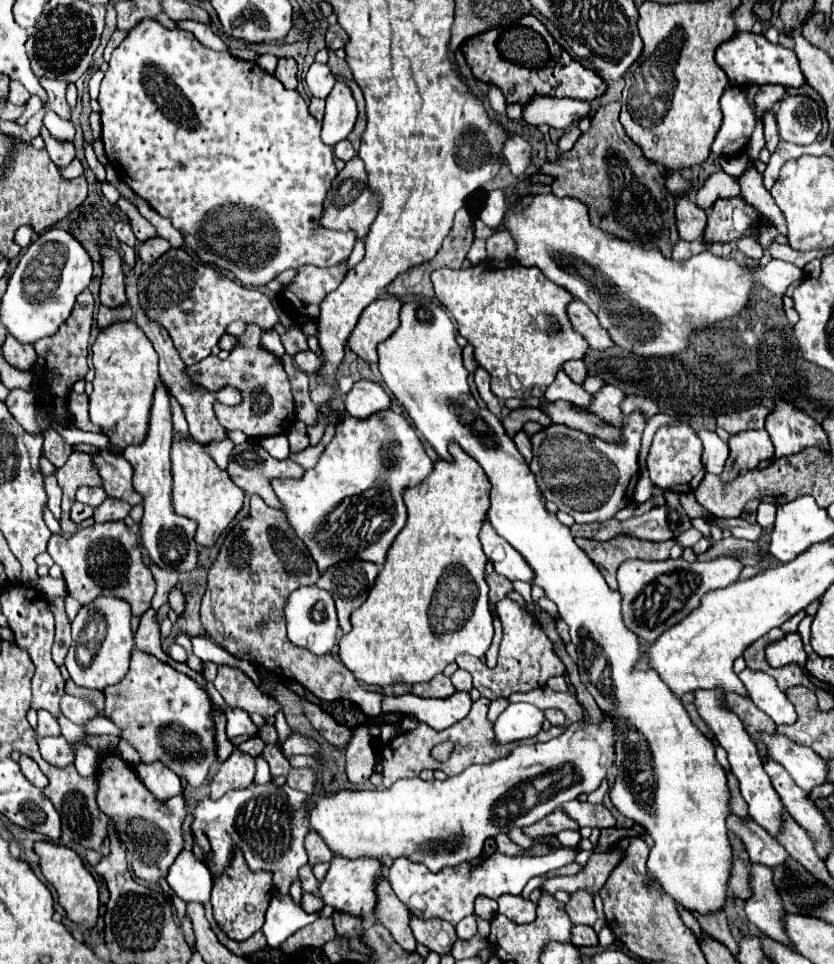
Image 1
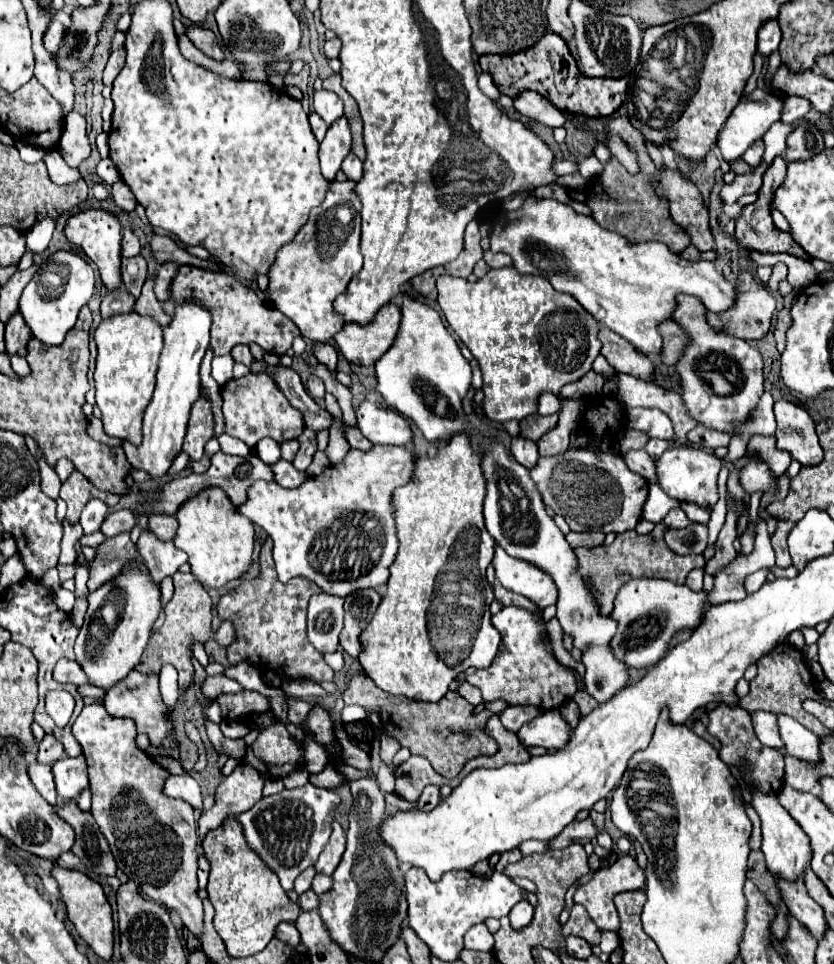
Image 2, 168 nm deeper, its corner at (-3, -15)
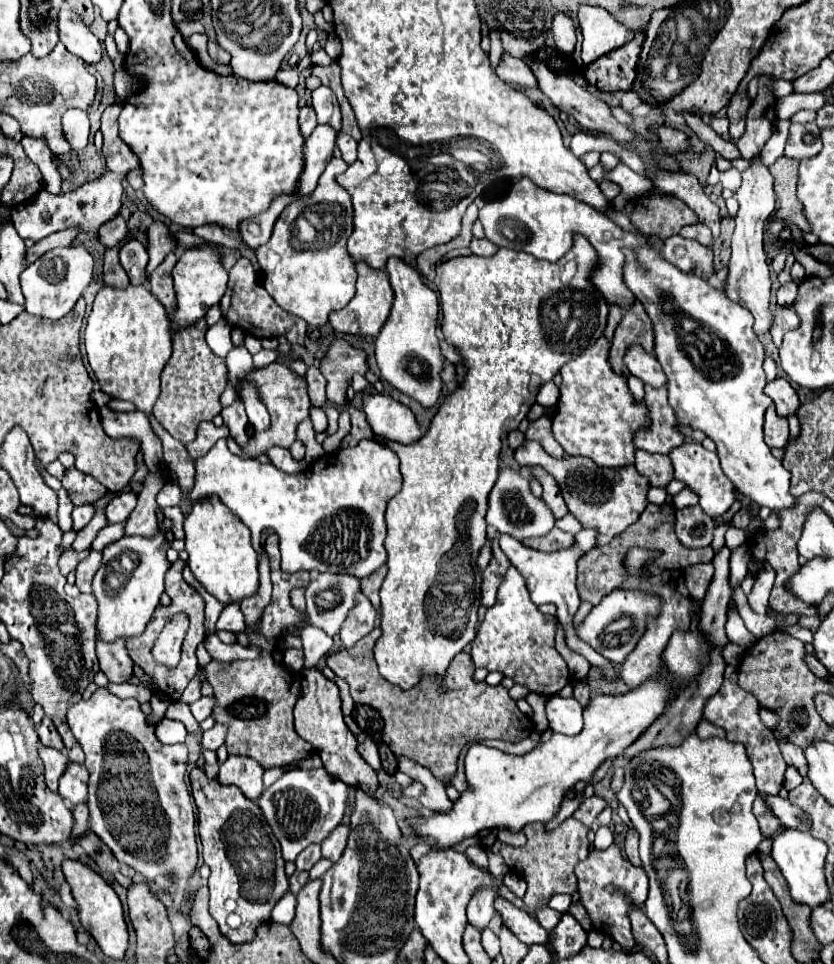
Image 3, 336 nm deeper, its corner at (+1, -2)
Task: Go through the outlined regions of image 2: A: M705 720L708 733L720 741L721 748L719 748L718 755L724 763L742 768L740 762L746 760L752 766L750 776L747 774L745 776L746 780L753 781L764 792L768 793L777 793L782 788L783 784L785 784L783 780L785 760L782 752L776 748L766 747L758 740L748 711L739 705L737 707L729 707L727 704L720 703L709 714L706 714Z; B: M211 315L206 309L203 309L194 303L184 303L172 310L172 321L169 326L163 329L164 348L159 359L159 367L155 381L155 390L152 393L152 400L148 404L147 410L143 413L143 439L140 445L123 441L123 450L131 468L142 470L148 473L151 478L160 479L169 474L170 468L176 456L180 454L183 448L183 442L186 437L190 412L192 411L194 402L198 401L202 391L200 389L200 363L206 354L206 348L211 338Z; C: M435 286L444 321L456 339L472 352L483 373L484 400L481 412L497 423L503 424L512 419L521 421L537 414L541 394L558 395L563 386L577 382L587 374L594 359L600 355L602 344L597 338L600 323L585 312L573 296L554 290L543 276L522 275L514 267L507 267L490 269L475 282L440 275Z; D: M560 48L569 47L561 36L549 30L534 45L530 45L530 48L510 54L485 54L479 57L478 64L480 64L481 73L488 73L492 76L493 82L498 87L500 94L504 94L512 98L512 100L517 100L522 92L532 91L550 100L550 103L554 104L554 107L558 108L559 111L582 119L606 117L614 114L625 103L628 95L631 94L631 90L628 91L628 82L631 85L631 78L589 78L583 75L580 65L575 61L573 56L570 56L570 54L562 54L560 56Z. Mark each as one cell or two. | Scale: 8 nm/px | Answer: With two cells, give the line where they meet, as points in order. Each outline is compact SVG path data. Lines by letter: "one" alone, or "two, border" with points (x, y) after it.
A: one
B: one
C: one
D: one

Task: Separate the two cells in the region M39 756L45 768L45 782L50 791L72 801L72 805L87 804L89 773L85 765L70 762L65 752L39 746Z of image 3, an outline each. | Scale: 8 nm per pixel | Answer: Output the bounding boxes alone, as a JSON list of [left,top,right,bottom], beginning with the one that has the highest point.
[[39,746,70,792],[57,762,89,805]]

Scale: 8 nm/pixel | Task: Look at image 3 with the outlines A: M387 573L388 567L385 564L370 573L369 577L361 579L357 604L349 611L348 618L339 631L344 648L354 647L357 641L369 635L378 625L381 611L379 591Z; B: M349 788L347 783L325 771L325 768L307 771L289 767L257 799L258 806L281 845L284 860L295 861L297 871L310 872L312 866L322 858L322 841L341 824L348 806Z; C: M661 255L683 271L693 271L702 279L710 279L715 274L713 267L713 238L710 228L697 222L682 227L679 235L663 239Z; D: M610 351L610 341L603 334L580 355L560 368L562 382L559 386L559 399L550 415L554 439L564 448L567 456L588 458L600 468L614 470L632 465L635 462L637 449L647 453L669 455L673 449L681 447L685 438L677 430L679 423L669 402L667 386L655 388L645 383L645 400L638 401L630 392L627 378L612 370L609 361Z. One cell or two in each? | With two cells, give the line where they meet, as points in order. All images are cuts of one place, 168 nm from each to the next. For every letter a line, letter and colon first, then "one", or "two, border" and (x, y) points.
A: two, border (361, 591), (369, 602), (378, 612)
B: two, border (320, 844), (312, 842), (295, 860)
C: two, border (679, 235), (693, 238), (710, 248)
D: two, border (645, 400), (650, 422), (634, 438), (637, 448)

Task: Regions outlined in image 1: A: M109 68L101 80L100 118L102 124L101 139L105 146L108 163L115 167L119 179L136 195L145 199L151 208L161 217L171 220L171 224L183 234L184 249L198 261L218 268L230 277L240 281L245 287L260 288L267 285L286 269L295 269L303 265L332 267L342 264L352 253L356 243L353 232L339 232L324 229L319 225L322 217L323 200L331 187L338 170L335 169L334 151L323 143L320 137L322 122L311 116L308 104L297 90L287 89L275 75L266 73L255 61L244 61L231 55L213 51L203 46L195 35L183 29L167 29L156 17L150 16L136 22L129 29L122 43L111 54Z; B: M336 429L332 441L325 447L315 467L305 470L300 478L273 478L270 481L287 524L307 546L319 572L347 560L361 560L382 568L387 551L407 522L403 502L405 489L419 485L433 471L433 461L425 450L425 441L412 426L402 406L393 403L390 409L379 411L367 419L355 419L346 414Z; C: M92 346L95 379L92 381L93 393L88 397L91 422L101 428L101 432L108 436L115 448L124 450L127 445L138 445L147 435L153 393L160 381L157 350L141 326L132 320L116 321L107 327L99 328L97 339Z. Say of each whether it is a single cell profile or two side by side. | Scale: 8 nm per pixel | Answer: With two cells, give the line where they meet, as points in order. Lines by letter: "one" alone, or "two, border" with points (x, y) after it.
A: one
B: one
C: one

